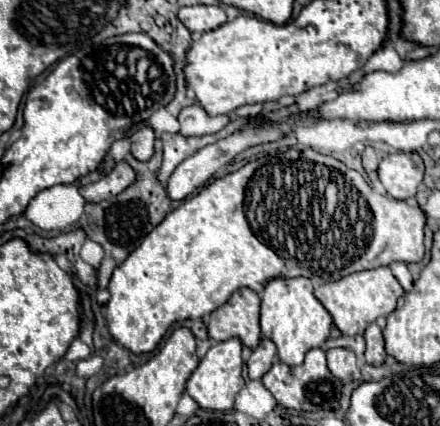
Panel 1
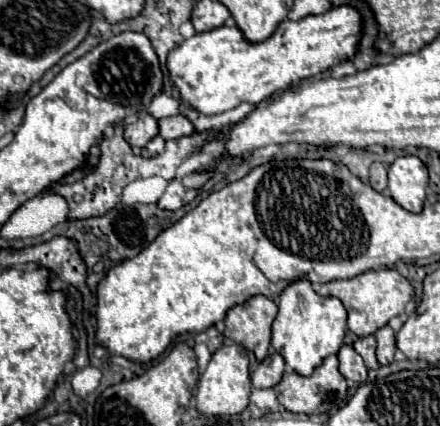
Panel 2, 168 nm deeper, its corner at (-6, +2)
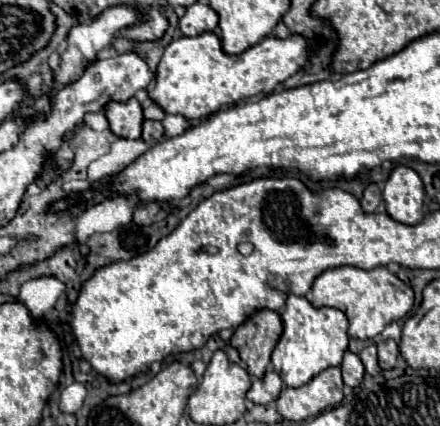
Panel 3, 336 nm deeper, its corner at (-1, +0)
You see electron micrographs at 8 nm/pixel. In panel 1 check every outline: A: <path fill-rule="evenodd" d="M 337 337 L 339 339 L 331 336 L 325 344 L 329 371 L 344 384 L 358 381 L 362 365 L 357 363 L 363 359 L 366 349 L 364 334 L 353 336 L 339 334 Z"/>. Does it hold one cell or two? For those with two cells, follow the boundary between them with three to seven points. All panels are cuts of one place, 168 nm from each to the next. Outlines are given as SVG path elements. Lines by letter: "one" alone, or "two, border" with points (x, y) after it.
A: two, border (325, 348), (343, 346), (360, 359)

